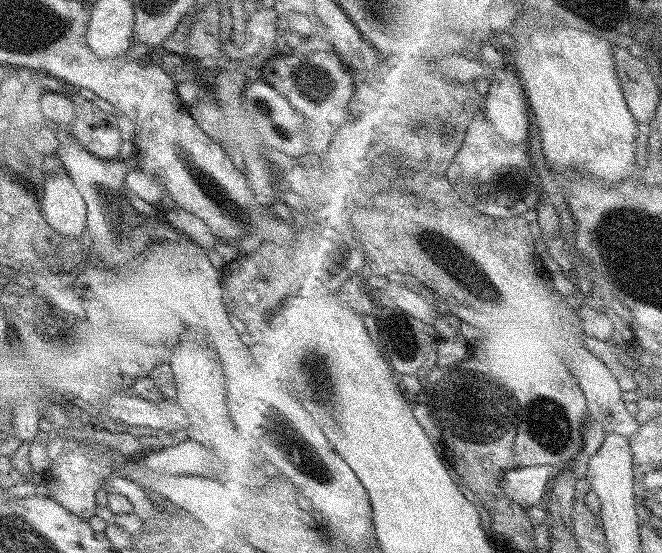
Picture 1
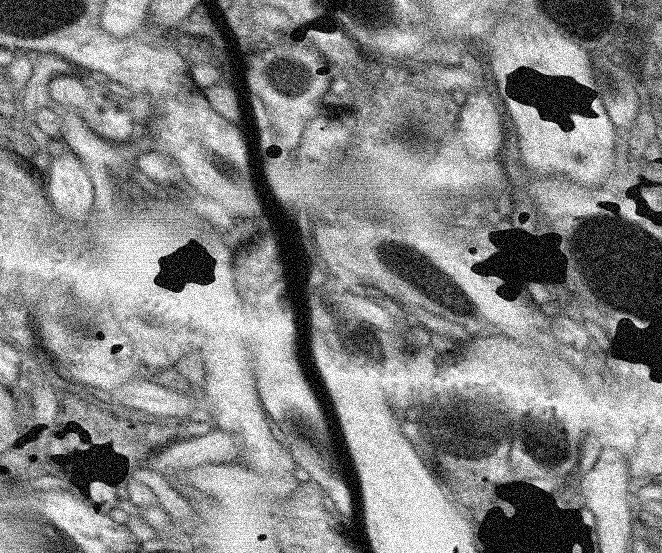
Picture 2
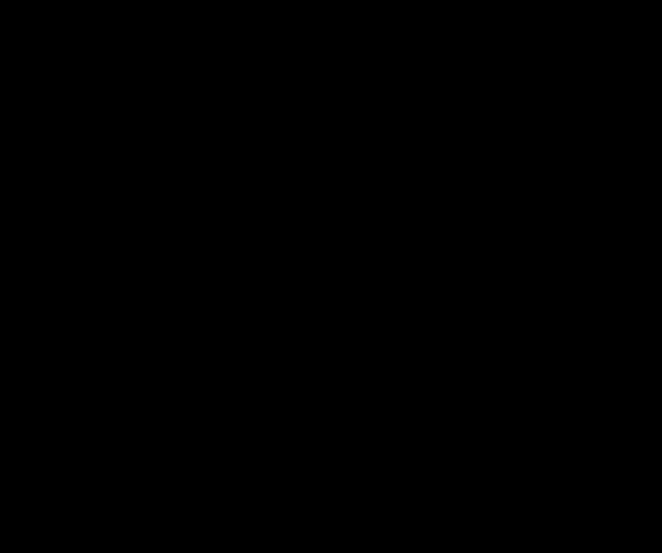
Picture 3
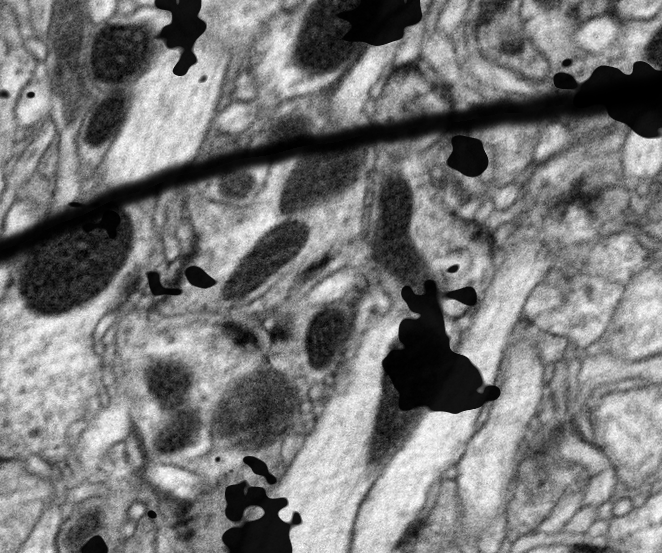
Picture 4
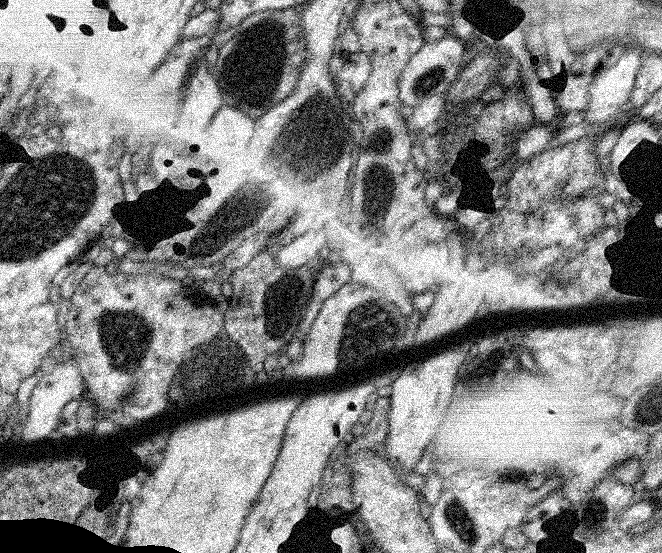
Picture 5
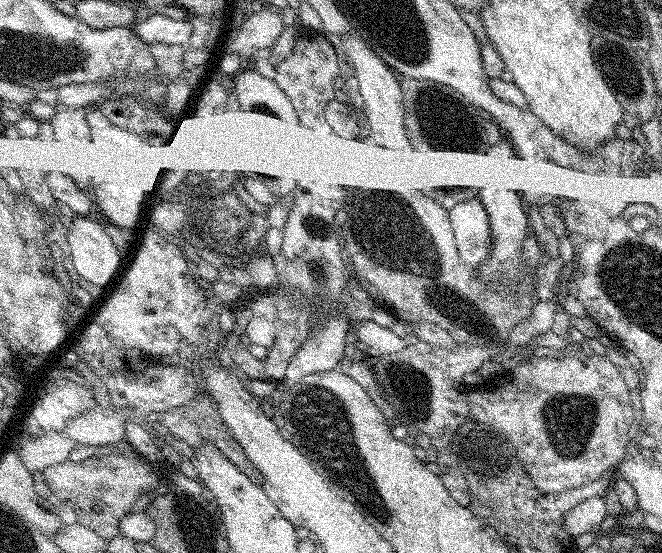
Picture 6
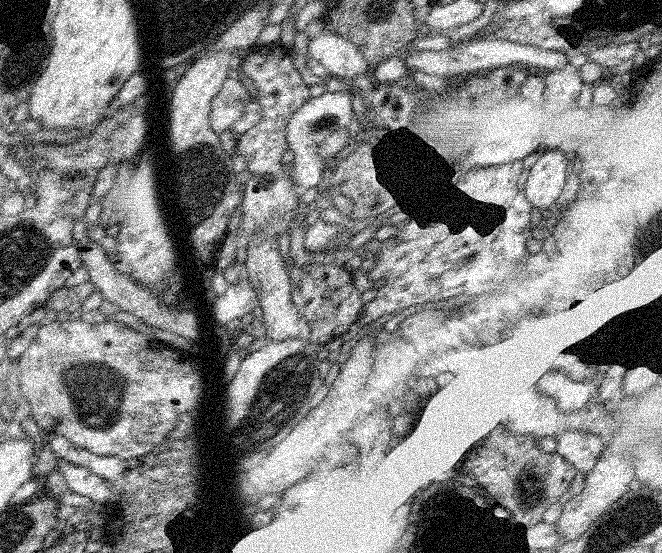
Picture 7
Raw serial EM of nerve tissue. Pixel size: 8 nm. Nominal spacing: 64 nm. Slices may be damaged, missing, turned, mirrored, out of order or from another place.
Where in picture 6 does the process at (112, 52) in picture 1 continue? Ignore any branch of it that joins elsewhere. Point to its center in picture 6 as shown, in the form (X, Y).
(157, 29)

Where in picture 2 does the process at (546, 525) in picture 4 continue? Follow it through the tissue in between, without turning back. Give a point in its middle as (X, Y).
(178, 506)

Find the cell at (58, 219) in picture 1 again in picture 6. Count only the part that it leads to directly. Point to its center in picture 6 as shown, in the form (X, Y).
(96, 258)

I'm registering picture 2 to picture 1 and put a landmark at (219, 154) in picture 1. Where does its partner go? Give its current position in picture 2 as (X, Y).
(235, 135)

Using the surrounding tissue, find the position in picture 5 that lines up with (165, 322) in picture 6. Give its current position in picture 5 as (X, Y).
(530, 241)

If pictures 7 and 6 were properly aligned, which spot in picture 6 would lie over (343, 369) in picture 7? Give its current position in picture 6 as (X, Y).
(254, 414)

